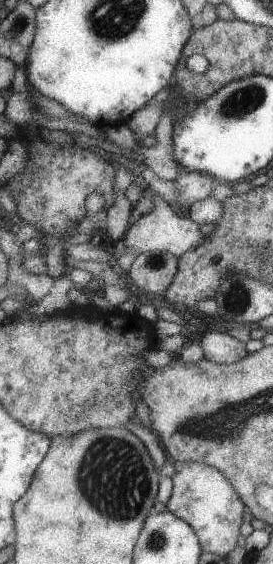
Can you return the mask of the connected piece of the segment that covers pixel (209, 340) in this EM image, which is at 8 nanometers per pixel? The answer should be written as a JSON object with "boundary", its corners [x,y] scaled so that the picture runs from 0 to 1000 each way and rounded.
{"boundary":[[[784,587],[744,592],[733,606],[755,621],[758,635],[810,645],[886,640],[912,628],[901,606],[875,605],[835,590]]]}

